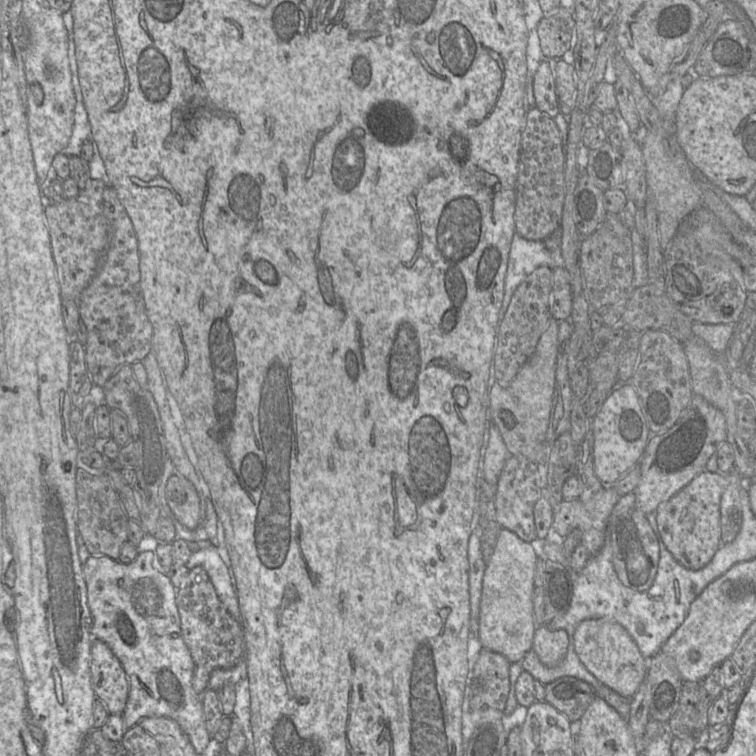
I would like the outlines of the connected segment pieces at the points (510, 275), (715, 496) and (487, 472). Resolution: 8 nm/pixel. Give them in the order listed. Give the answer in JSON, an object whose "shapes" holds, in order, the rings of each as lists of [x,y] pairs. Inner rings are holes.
{"shapes":[[[[515,232],[508,256],[499,323],[508,309],[516,288],[540,266],[548,266],[551,269],[563,267],[561,252],[550,252],[543,241],[526,240]]],[[[702,471],[674,496],[661,503],[655,511],[663,544],[674,559],[687,569],[703,568],[721,546],[720,501],[727,484],[727,474]]],[[[490,423],[489,431],[488,446],[481,468],[481,480],[495,486],[496,494],[499,476],[511,454],[506,447],[499,429],[493,423]]]]}

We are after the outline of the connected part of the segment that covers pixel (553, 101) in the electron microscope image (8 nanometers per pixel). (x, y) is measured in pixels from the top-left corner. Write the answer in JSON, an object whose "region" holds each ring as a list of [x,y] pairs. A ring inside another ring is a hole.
{"region":[[[543,61],[533,76],[535,107],[549,117],[555,118],[559,113],[554,71],[549,62]]]}

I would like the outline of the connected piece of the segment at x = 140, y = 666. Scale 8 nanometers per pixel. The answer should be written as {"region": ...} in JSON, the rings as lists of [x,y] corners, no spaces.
{"region":[[[154,544],[137,547],[139,553],[130,563],[121,563],[104,554],[93,554],[82,565],[87,588],[87,604],[92,617],[92,638],[105,642],[120,661],[129,681],[129,693],[122,713],[124,732],[144,717],[168,717],[175,720],[189,737],[195,752],[202,753],[211,734],[204,722],[201,695],[192,687],[194,662],[183,640],[180,616],[176,605],[176,590],[166,574],[155,564]]]}

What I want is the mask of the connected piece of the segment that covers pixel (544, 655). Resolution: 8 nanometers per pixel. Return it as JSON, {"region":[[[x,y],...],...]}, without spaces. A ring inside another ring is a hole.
{"region":[[[546,625],[537,627],[532,644],[543,665],[549,668],[558,666],[564,659],[568,646],[568,636],[563,630],[552,631]]]}

